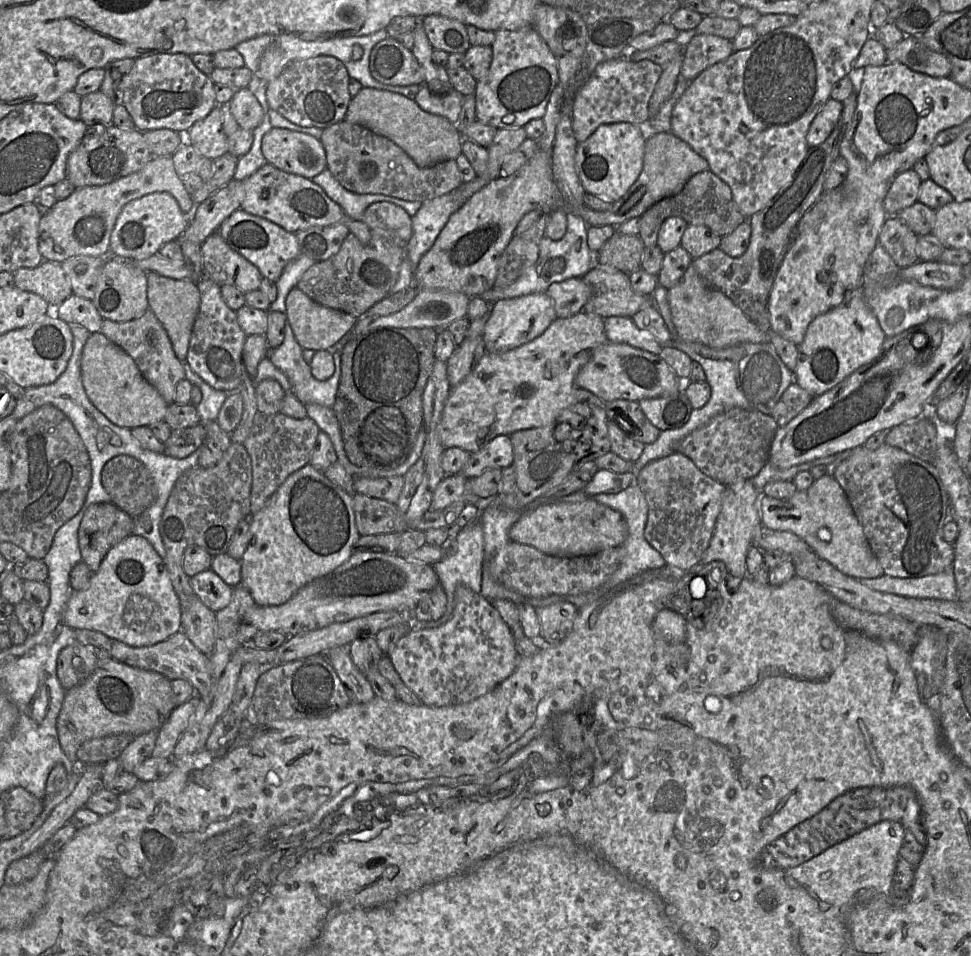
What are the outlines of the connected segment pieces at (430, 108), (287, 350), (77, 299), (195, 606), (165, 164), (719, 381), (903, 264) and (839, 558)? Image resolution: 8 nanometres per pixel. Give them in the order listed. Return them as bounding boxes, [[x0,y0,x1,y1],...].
[[414,84,464,122],[269,320,340,407],[50,294,103,332],[181,595,216,655],[38,157,197,263],[631,285,795,478],[879,217,920,269],[759,474,883,579]]

